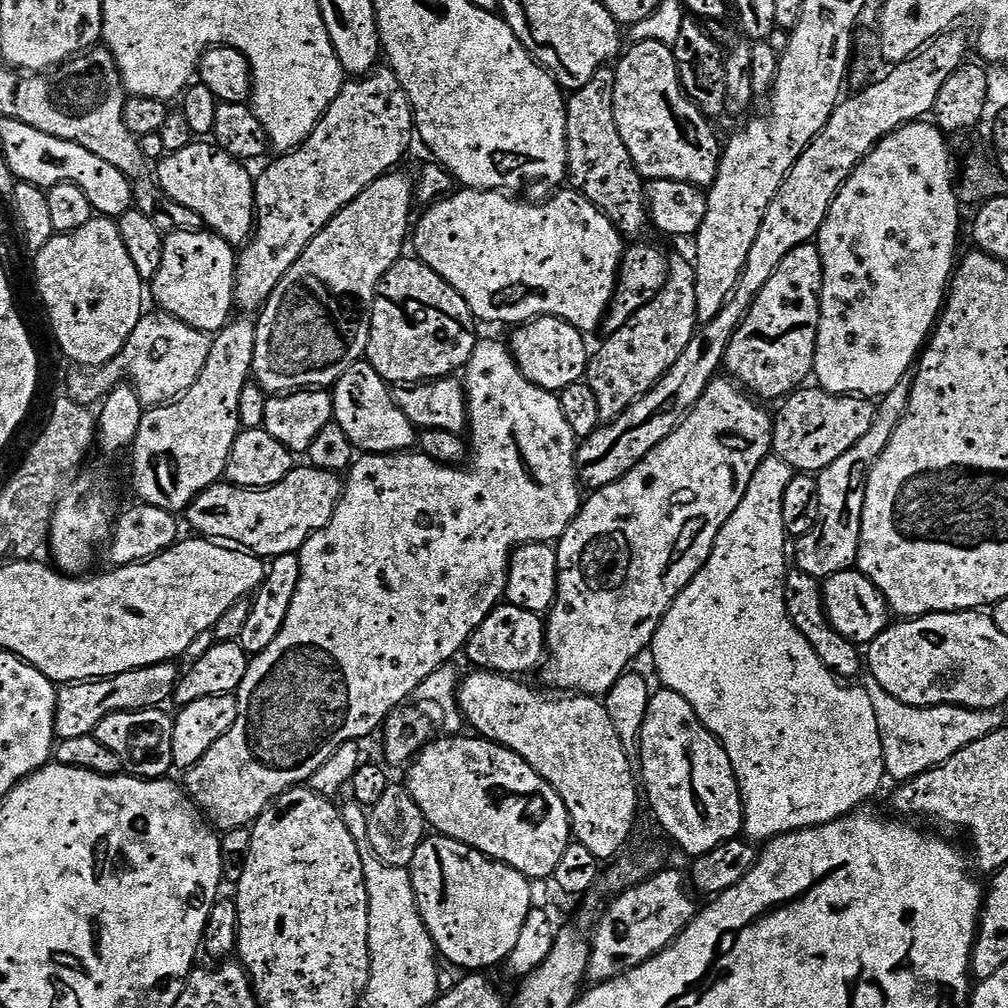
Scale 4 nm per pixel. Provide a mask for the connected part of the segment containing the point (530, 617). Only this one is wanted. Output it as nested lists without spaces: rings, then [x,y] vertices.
[[[501,602],[481,622],[466,645],[466,656],[477,669],[501,674],[532,672],[541,667],[546,656],[546,624],[541,613],[522,610],[518,606]]]

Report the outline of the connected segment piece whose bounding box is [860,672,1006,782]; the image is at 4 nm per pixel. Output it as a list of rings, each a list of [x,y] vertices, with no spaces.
[[[869,672],[861,677],[860,686],[866,689],[877,715],[885,773],[896,782],[911,780],[926,770],[936,768],[958,754],[958,750],[970,746],[970,742],[978,742],[978,738],[986,738],[986,734],[997,732],[1006,724],[1005,713],[1000,710],[983,712],[977,708],[958,708],[954,704],[943,704],[937,708],[911,707],[883,690],[877,678]]]

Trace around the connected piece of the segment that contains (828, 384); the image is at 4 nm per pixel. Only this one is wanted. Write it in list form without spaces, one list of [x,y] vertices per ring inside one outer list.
[[[913,122],[903,124],[886,138],[882,138],[870,150],[863,162],[846,178],[846,182],[838,190],[830,210],[826,214],[826,222],[822,222],[820,235],[814,243],[822,258],[822,282],[820,283],[820,325],[818,326],[818,342],[814,354],[814,380],[819,387],[835,396],[859,396],[861,398],[879,398],[886,395],[902,378],[913,371],[918,357],[925,344],[928,343],[933,328],[944,307],[946,293],[954,275],[957,263],[956,239],[960,236],[960,213],[962,207],[955,198],[954,173],[952,174],[952,156],[948,153],[945,133],[932,122]]]

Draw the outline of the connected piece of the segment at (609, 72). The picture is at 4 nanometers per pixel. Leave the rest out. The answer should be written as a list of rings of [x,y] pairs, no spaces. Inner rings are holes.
[[[605,66],[597,70],[590,82],[567,97],[566,138],[568,139],[568,174],[571,187],[581,194],[625,237],[636,238],[640,231],[649,227],[648,202],[644,198],[646,181],[632,164],[630,150],[618,134],[614,122],[615,71]]]

